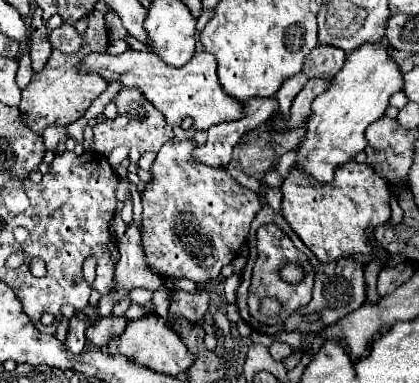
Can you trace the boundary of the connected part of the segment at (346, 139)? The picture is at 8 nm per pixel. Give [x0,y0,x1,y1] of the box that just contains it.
[295,41,403,183]

